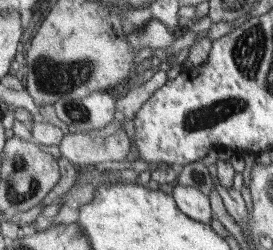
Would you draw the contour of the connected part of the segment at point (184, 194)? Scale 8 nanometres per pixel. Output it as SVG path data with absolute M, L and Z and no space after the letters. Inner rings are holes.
M175 183L172 194L176 204L183 210L186 216L202 223L210 224L214 212L212 212L210 206L209 196L206 196L206 194L203 194L196 188L180 186Z

